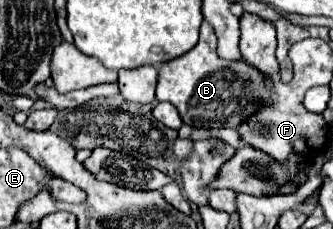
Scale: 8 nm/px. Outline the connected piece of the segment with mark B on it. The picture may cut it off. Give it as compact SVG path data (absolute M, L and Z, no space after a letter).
M204 20L200 26L200 42L180 58L164 62L158 74L156 98L176 106L184 124L194 128L238 128L252 114L260 112L260 104L268 104L272 80L246 60L228 64L216 52L214 28Z

